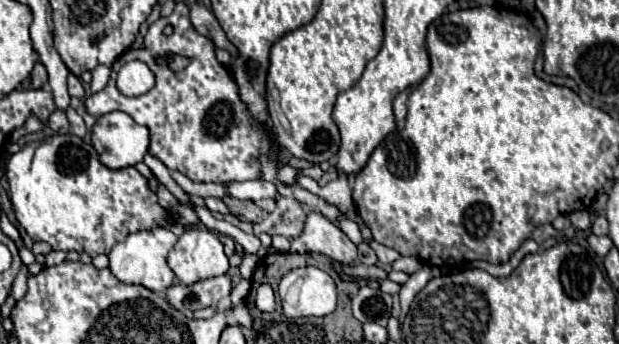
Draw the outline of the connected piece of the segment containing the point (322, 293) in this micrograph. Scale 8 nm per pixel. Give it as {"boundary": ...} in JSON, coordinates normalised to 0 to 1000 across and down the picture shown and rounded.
{"boundary":[[[480,779],[460,797],[451,820],[457,907],[464,924],[528,919],[541,901],[541,826],[509,826],[509,779]]]}

